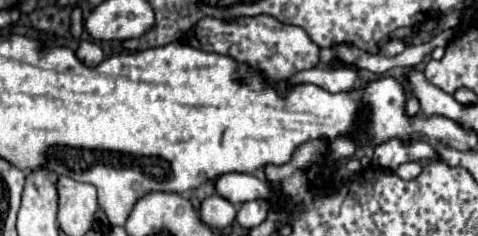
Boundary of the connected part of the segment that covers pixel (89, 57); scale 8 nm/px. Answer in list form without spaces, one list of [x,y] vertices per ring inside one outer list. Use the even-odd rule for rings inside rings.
[[[83,41],[77,49],[77,57],[83,61],[83,63],[89,63],[91,65],[97,65],[101,63],[101,59],[105,59],[101,47],[97,43],[91,43],[91,41]]]

